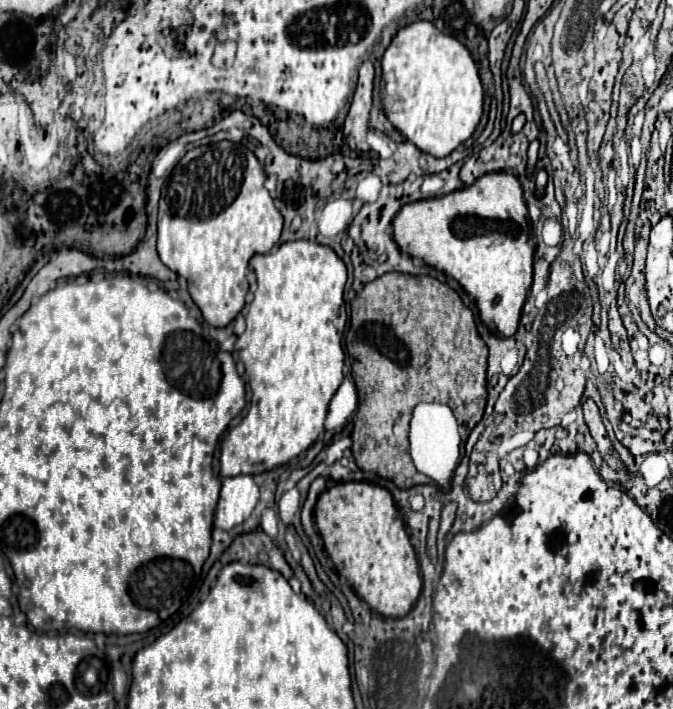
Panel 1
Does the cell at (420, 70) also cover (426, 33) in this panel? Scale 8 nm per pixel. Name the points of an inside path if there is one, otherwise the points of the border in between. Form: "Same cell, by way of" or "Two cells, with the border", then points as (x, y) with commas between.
Same cell, by way of (413, 51)

